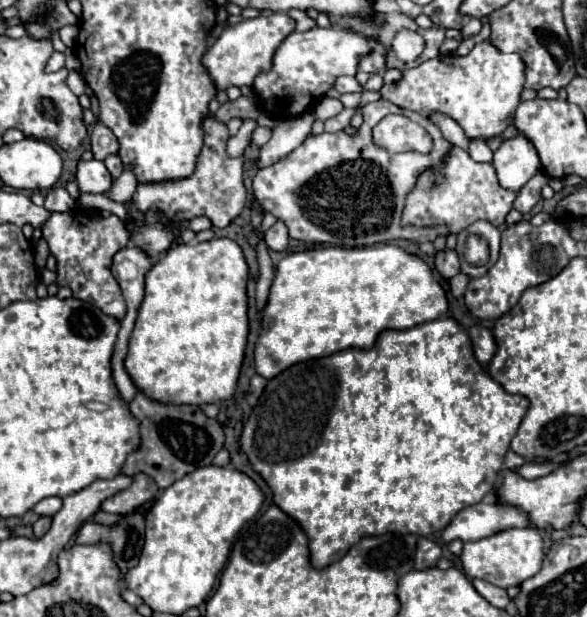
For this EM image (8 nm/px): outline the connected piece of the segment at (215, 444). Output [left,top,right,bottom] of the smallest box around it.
[123,393,223,491]

